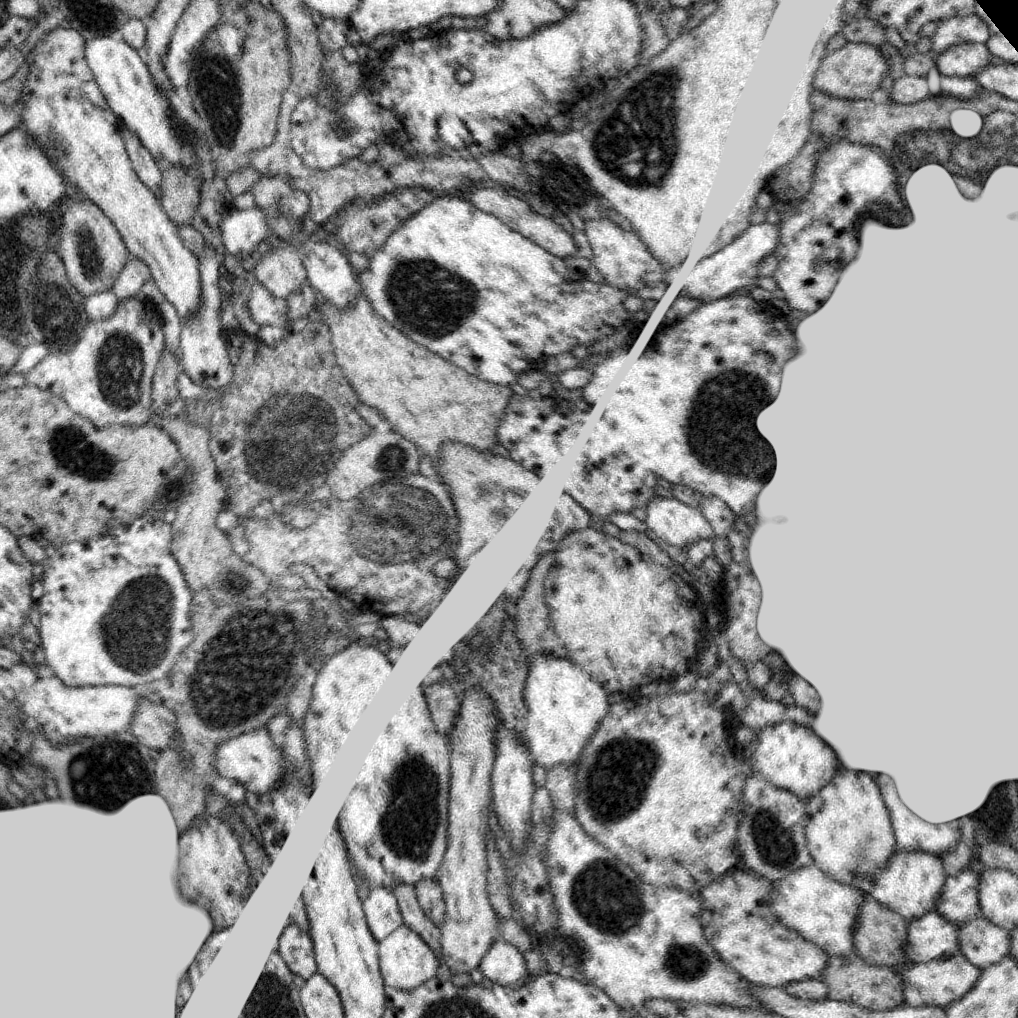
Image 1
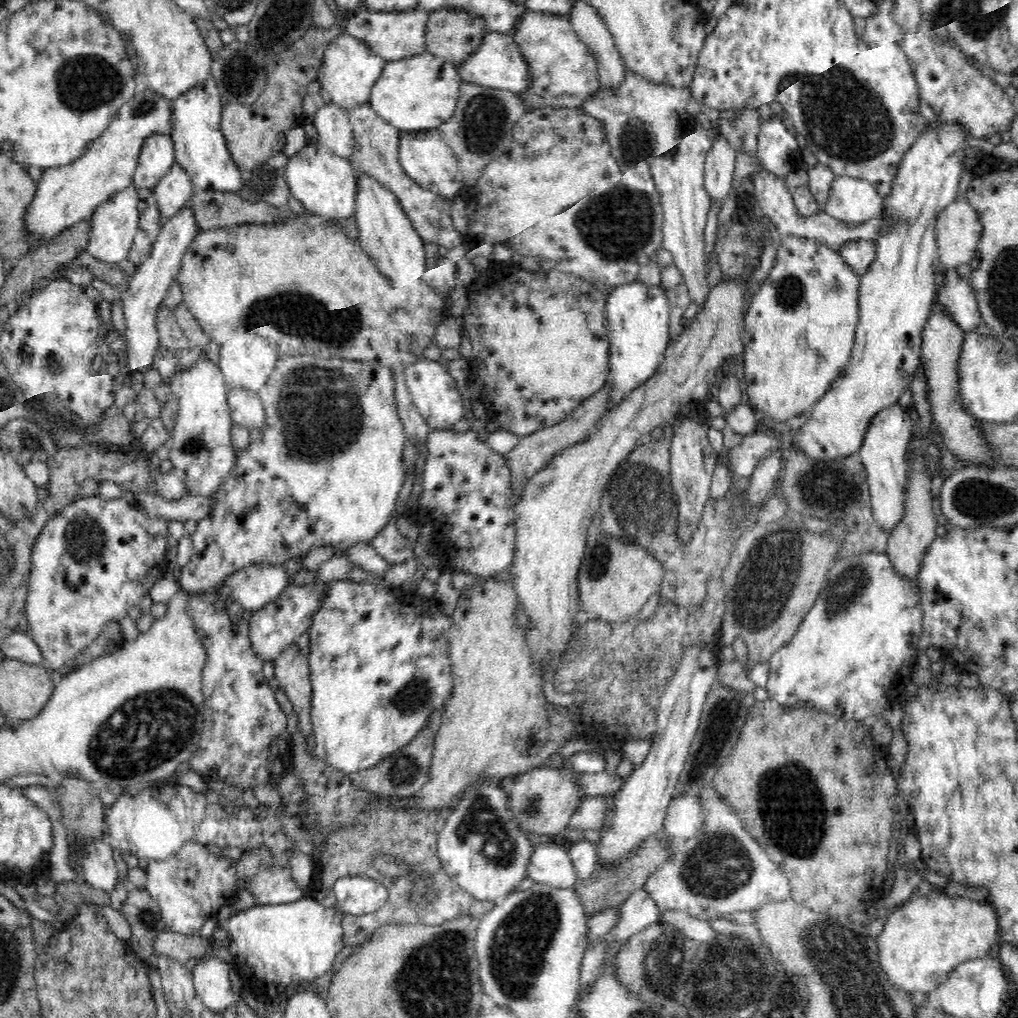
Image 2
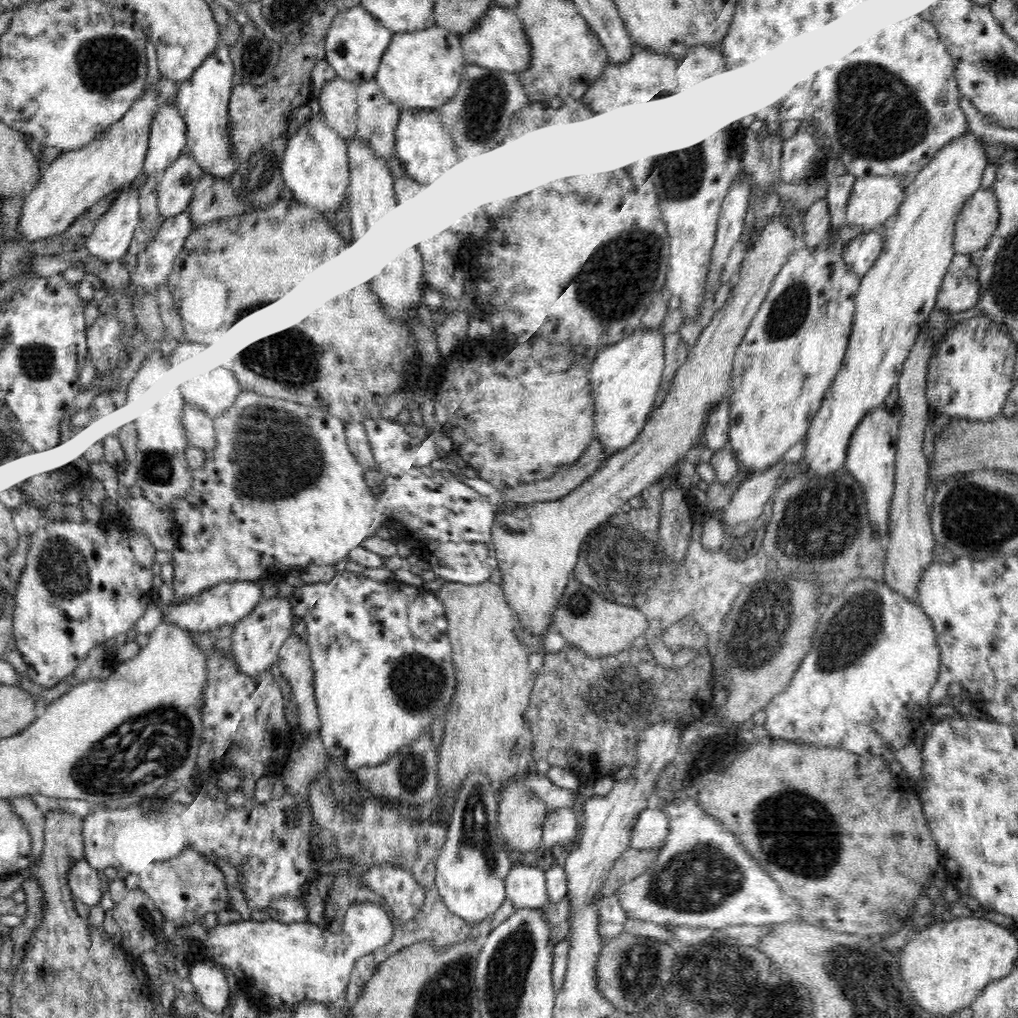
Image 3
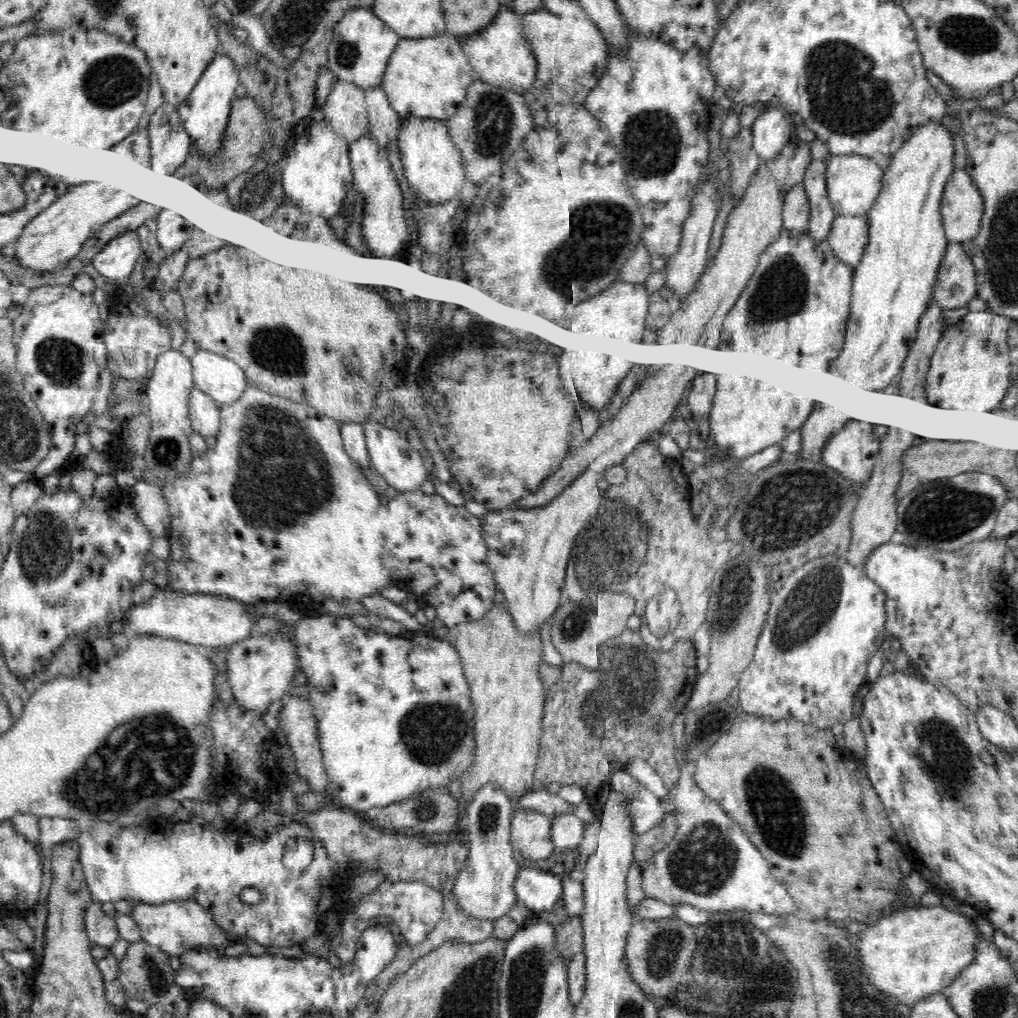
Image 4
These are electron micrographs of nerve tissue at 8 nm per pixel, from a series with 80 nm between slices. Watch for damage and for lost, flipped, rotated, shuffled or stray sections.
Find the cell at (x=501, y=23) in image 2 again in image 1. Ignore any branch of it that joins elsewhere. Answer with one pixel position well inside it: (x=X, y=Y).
(x=933, y=936)

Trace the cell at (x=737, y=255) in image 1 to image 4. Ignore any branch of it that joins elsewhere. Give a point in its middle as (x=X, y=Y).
(x=209, y=621)

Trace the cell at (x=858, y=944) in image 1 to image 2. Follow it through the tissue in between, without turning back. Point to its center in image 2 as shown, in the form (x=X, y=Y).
(x=455, y=36)

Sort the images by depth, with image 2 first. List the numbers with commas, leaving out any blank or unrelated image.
2, 3, 4, 1

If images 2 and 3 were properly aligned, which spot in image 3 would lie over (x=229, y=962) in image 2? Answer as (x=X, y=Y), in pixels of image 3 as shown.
(x=231, y=971)

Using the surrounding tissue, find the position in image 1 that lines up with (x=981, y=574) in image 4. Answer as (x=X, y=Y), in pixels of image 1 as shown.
(x=24, y=757)

